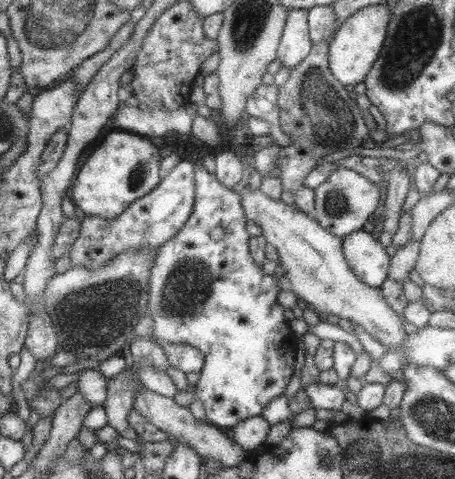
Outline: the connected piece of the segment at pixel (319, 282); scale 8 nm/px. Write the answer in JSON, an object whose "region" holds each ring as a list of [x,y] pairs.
{"region":[[[238,182],[233,185],[230,191],[239,194],[241,198],[241,208],[249,223],[255,223],[260,229],[264,241],[272,245],[277,252],[277,263],[286,279],[286,287],[293,291],[295,297],[299,297],[307,303],[307,306],[314,310],[321,317],[323,315],[331,314],[337,315],[339,318],[346,320],[353,320],[361,330],[367,331],[369,336],[381,342],[385,349],[399,348],[399,344],[403,342],[403,338],[407,336],[402,326],[401,315],[395,315],[395,311],[385,303],[381,291],[377,287],[367,287],[365,283],[357,279],[353,271],[349,269],[348,263],[342,252],[341,238],[329,234],[323,227],[320,227],[313,219],[312,215],[307,215],[303,211],[285,204],[283,201],[277,199],[269,199],[263,195],[259,189],[251,189],[247,182]]]}

